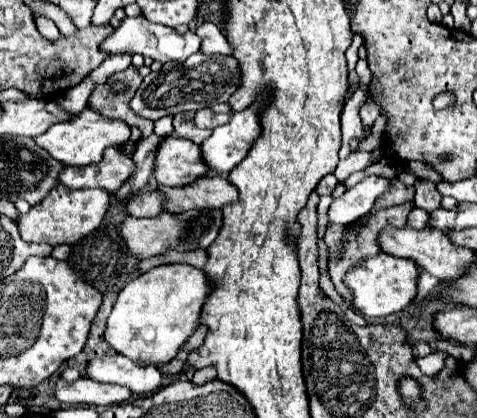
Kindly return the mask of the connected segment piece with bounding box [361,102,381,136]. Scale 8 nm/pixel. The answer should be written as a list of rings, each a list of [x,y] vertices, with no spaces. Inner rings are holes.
[[[365,104],[363,108],[361,108],[361,120],[363,120],[363,128],[365,128],[365,136],[367,136],[367,128],[369,126],[373,126],[373,122],[375,122],[375,118],[379,116],[379,104]]]

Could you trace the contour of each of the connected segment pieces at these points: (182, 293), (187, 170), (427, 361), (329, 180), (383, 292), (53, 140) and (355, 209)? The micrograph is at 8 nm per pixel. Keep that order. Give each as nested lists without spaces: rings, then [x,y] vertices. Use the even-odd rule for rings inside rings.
[[[165,264],[131,280],[107,318],[105,340],[119,354],[147,364],[163,364],[177,356],[179,348],[195,334],[203,304],[213,292],[209,276],[191,264]]]
[[[167,136],[161,142],[155,160],[155,178],[161,186],[185,186],[209,172],[201,146],[195,142],[177,136]]]
[[[431,352],[425,358],[415,358],[415,364],[421,368],[421,372],[427,372],[427,376],[435,376],[443,368],[445,352]]]
[[[327,174],[327,176],[323,176],[323,178],[319,180],[319,184],[317,184],[315,192],[319,192],[319,196],[331,194],[331,192],[333,192],[333,188],[335,188],[337,184],[339,184],[339,180],[335,178],[335,174]]]
[[[385,252],[377,254],[375,258],[363,260],[355,270],[349,272],[349,276],[345,276],[345,284],[349,282],[355,294],[353,306],[365,318],[383,318],[383,316],[389,316],[389,314],[395,314],[407,308],[411,300],[417,296],[417,280],[419,280],[417,262],[409,258],[389,256]]]
[[[85,108],[83,112],[79,112],[77,120],[69,120],[65,124],[55,124],[53,128],[49,128],[49,132],[35,138],[35,142],[41,148],[45,148],[55,160],[63,162],[65,166],[99,164],[103,160],[105,148],[109,148],[109,146],[119,148],[129,140],[131,140],[131,128],[123,120],[105,118],[91,108]]]
[[[371,174],[363,178],[357,186],[349,188],[343,196],[335,198],[327,216],[335,224],[351,224],[359,216],[367,214],[375,204],[375,200],[387,190],[391,190],[391,178]]]

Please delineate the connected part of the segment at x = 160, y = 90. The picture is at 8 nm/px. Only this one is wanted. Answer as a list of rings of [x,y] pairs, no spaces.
[[[201,52],[191,54],[185,62],[167,62],[159,72],[151,72],[143,78],[135,96],[131,98],[131,110],[149,120],[159,120],[167,114],[177,114],[183,110],[197,110],[213,106],[215,102],[225,102],[241,86],[241,66],[233,56],[205,56]]]

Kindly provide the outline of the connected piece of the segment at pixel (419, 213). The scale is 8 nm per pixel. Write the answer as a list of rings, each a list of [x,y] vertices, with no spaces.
[[[414,207],[407,218],[407,225],[416,230],[423,230],[427,227],[429,220],[429,213],[423,209]]]

